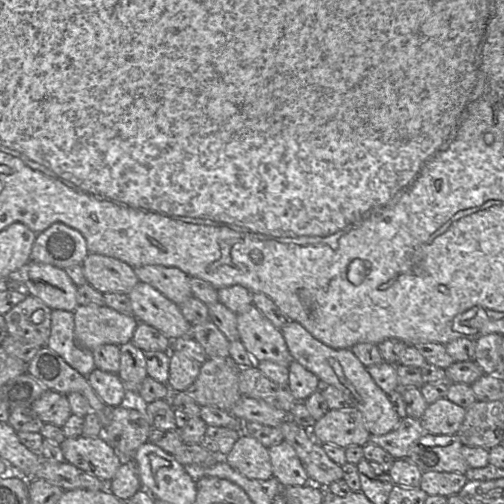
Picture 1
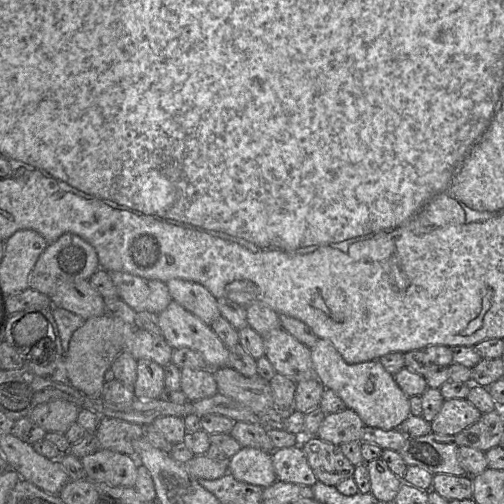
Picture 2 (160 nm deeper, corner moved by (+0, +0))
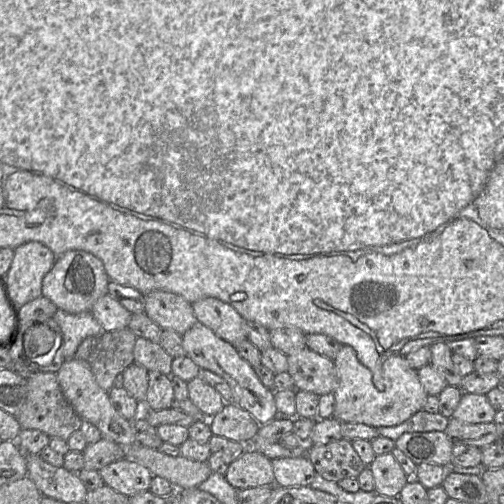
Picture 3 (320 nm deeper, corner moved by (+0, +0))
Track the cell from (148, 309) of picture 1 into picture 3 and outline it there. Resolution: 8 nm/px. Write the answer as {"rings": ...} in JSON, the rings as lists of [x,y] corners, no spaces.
{"rings":[[[198,321],[182,335],[182,343],[186,355],[201,369],[210,370],[227,381],[233,393],[232,402],[247,410],[260,425],[276,418],[278,410],[274,398],[275,391],[263,385],[253,366],[240,356],[234,345]]]}

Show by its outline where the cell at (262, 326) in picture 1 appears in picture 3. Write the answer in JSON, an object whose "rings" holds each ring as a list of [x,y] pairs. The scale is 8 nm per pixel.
{"rings":[[[305,347],[287,355],[287,372],[293,378],[295,388],[318,396],[333,393],[338,379],[332,359]]]}

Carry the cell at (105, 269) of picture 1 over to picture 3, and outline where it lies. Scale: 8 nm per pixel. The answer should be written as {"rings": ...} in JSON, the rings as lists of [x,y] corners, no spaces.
{"rings":[[[155,290],[144,297],[144,313],[163,330],[183,335],[197,322],[192,304],[182,296]]]}

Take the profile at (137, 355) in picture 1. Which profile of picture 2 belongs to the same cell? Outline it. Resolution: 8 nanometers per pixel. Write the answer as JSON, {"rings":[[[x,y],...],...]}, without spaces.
{"rings":[[[139,359],[137,361],[137,379],[133,387],[136,398],[157,399],[165,388],[164,367],[158,363]]]}

